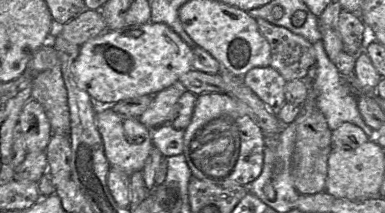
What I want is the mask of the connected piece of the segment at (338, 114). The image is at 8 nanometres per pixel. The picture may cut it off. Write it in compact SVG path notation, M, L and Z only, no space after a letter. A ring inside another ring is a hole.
M322 40L313 43L316 53L316 77L311 82L317 107L326 118L331 131L344 122L360 127L366 134L366 123L357 106L357 97L343 82L341 74L329 59Z

